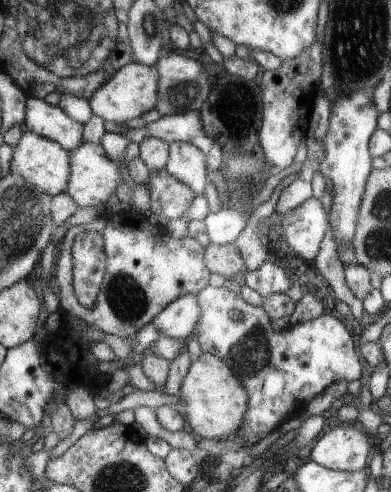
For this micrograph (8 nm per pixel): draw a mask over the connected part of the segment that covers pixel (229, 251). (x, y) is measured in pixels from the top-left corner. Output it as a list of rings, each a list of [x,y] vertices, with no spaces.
[[[209,243],[203,252],[206,266],[212,274],[222,275],[228,280],[239,272],[245,271],[241,254],[233,244]]]

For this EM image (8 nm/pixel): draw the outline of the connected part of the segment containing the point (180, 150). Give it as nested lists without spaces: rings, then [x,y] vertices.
[[[174,141],[169,144],[169,158],[166,171],[176,180],[184,182],[197,196],[204,192],[206,184],[206,154],[196,145]]]

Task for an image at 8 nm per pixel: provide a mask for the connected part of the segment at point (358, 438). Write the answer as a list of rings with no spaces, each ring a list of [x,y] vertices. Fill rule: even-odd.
[[[342,423],[321,436],[310,459],[320,466],[340,472],[356,472],[368,464],[370,436],[351,423]]]

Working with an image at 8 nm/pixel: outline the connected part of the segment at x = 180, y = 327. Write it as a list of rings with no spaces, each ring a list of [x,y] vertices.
[[[188,294],[168,304],[160,315],[154,316],[151,325],[158,330],[158,334],[176,340],[189,339],[193,335],[194,326],[200,318],[200,306],[196,294]]]

